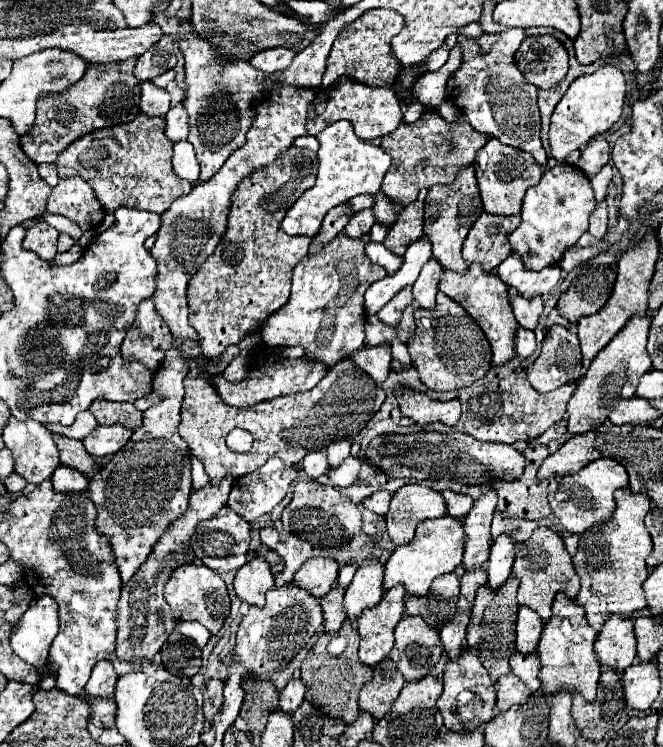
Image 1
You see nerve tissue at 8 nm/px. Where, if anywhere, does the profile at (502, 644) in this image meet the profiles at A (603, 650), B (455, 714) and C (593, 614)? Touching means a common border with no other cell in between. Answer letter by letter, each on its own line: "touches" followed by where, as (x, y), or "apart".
A: apart
B: touches (482, 662)
C: apart

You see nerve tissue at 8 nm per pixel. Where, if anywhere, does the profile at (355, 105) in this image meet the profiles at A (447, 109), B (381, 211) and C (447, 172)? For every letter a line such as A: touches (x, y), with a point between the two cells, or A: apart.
A: apart
B: apart
C: touches (393, 130)

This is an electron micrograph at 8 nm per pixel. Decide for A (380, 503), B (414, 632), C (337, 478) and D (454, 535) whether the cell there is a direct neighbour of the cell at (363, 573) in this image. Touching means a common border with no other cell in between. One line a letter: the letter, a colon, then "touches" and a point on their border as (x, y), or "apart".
A: apart
B: apart
C: apart
D: touches (383, 578)

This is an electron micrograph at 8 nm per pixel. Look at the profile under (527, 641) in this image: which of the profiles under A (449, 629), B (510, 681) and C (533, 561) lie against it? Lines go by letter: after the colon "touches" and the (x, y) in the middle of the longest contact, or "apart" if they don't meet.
A: apart
B: apart
C: touches (534, 611)

